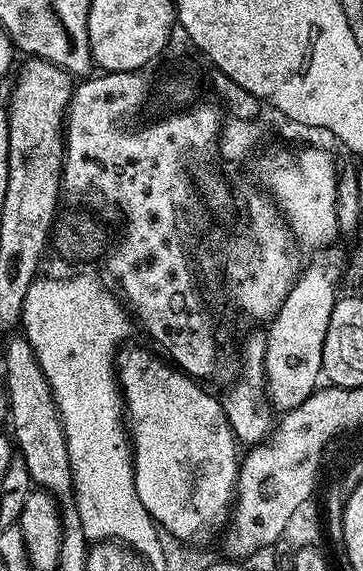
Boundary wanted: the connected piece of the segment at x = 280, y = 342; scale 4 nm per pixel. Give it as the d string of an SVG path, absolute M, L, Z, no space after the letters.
M330 252L319 254L318 259L303 268L282 303L282 309L269 322L269 329L264 333L267 341L264 389L271 406L281 412L292 411L302 401L308 400L322 377L322 351L333 305L338 298L336 285L340 275L340 261L336 254Z

